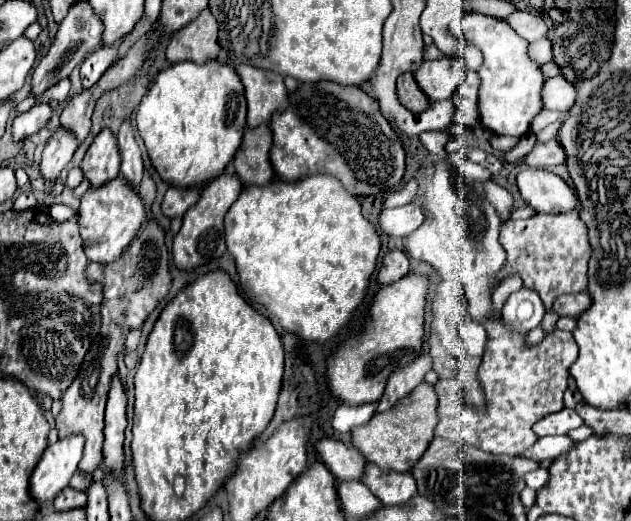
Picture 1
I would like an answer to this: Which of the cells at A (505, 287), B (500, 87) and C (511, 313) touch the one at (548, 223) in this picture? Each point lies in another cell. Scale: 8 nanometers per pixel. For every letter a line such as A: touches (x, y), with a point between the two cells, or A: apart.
A: touches (513, 273)
B: apart
C: touches (538, 295)

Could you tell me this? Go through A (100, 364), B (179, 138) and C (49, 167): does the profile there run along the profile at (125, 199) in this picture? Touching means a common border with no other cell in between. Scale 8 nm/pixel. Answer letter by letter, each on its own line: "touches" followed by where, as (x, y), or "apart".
A: touches (114, 258)
B: apart
C: apart

